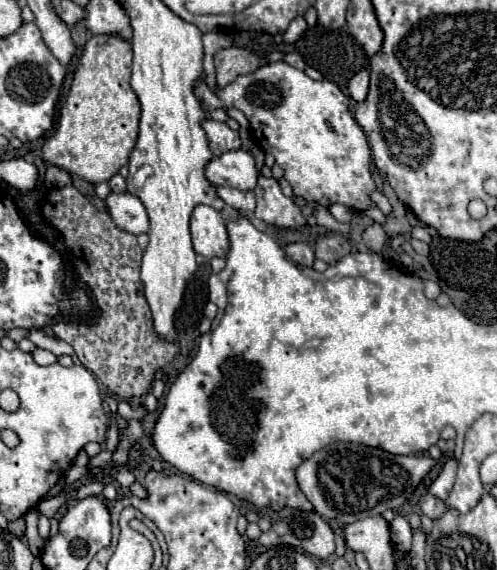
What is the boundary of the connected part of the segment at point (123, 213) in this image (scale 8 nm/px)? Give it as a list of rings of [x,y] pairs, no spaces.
[[[111,193],[107,199],[107,209],[109,215],[113,219],[113,223],[133,235],[141,235],[149,231],[149,219],[147,219],[147,211],[143,207],[143,203],[131,195],[131,193]]]

